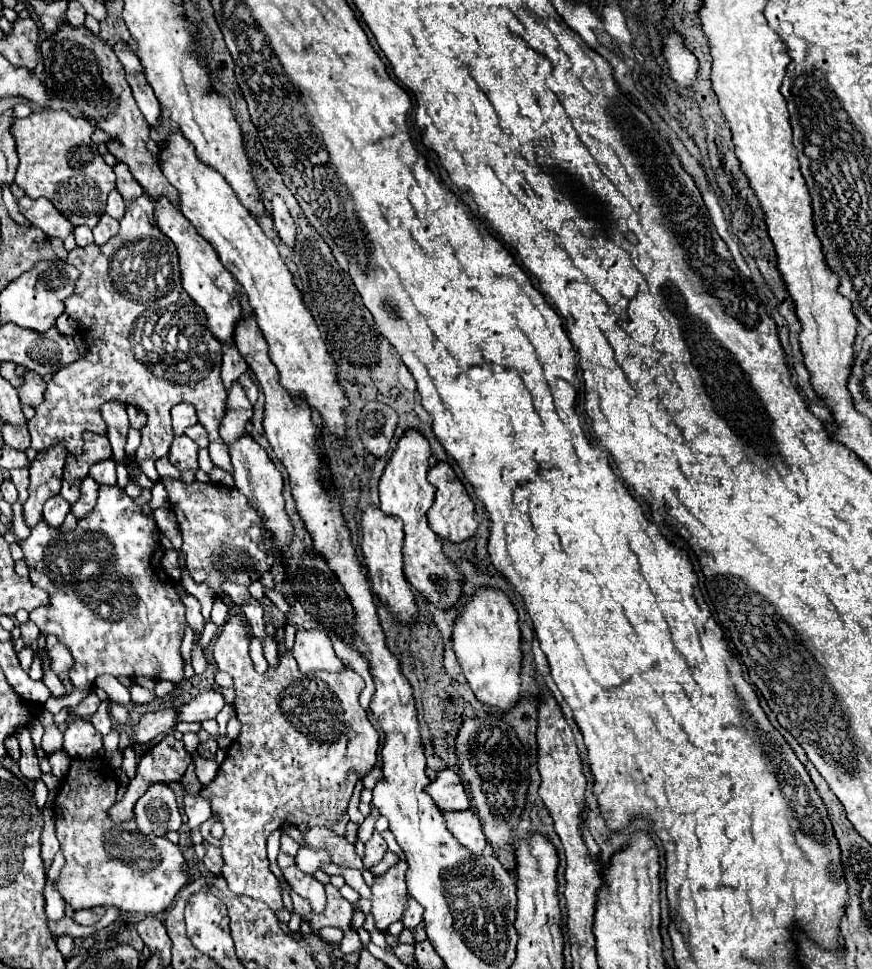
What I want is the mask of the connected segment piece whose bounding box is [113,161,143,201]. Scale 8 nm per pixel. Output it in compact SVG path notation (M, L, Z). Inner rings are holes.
M117 161L115 167L113 167L113 171L117 175L117 191L121 193L121 197L125 201L133 201L133 199L137 199L137 197L143 195L143 187L133 179L133 175L125 167L125 163Z

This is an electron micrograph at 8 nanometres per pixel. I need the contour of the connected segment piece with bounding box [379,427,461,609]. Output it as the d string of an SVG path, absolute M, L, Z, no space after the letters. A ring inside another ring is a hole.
M407 427L383 469L383 475L379 481L379 499L381 499L379 507L383 513L399 517L405 525L403 569L405 569L407 581L437 607L459 609L457 599L461 595L461 587L459 587L461 573L445 557L441 549L441 539L429 529L429 523L425 517L425 511L431 507L433 497L435 497L435 487L427 481L429 457L431 457L429 441L415 427Z

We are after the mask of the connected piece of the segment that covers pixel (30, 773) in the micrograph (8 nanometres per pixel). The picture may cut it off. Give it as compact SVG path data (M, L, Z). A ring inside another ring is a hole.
M19 731L15 737L19 739L19 745L21 745L19 769L21 769L23 777L25 777L25 779L31 779L31 781L37 781L37 779L41 779L39 759L37 759L37 755L35 755L35 747L33 747L33 741L31 741L31 735L29 735L29 731Z

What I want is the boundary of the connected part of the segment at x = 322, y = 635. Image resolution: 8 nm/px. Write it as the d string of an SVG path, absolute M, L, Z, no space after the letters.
M297 629L293 643L293 657L297 659L301 673L313 673L313 671L335 673L343 669L343 661L335 655L329 635L319 629Z

